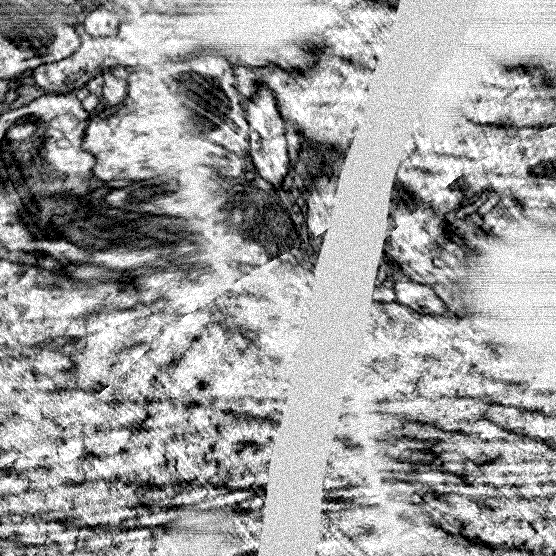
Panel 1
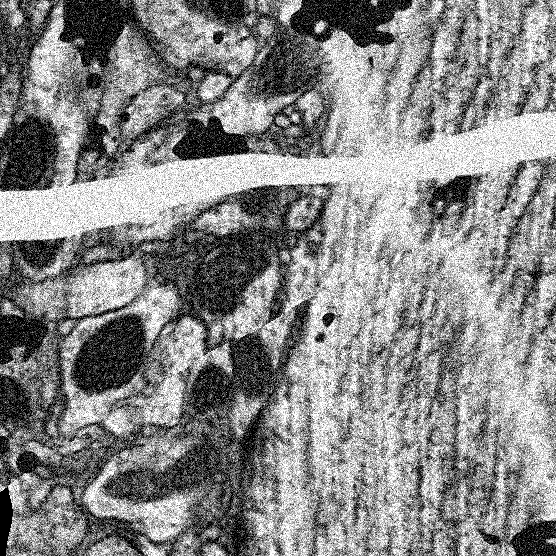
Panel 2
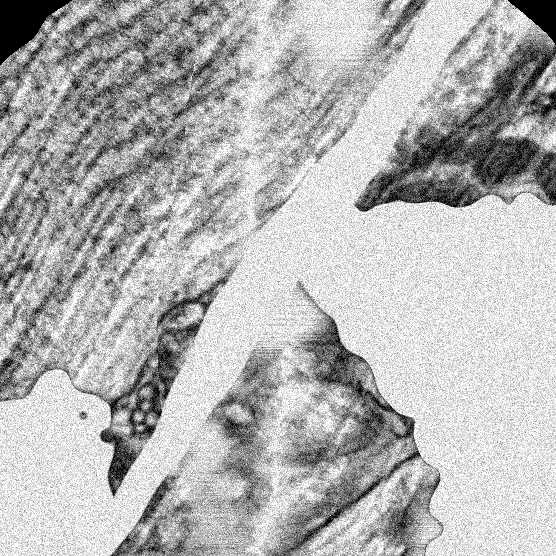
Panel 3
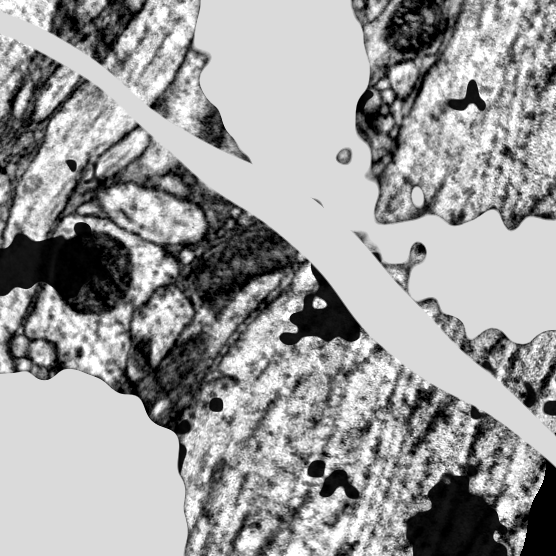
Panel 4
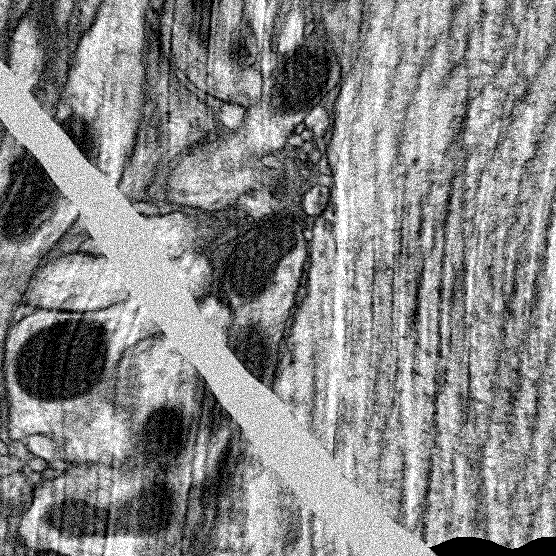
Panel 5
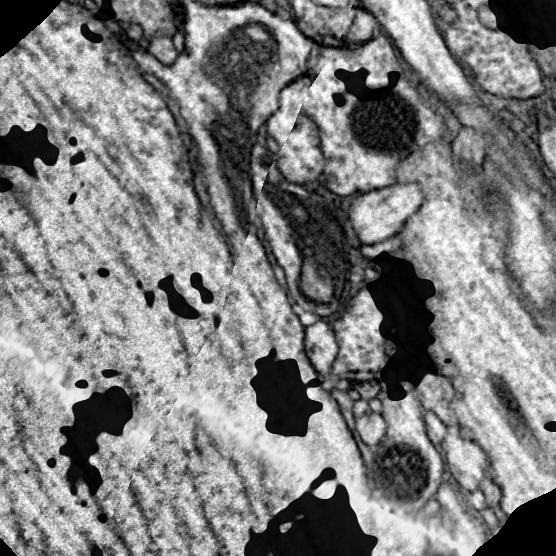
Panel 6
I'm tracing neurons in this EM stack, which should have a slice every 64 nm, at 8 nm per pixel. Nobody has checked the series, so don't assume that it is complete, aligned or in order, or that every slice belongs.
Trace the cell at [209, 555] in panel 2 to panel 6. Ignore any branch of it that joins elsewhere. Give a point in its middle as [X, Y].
[162, 48]

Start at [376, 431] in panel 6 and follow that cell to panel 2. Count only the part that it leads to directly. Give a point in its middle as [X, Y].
[311, 104]

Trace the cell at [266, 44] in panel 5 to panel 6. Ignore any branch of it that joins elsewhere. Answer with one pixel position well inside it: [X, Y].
[434, 427]

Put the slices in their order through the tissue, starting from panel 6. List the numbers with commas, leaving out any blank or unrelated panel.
6, 1, 4, 3, 5, 2

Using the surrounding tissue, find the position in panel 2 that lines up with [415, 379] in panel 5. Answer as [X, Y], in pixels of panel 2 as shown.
[402, 452]

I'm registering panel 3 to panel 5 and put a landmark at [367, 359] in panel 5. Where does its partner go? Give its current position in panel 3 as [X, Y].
[293, 100]

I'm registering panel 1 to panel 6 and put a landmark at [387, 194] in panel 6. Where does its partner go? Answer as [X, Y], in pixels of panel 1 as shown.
[255, 135]

